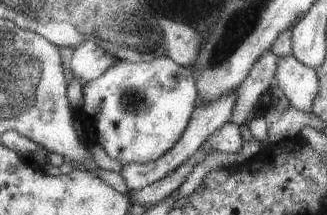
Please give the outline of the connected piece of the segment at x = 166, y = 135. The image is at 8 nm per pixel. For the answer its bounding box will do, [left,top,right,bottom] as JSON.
[82,56,197,165]

